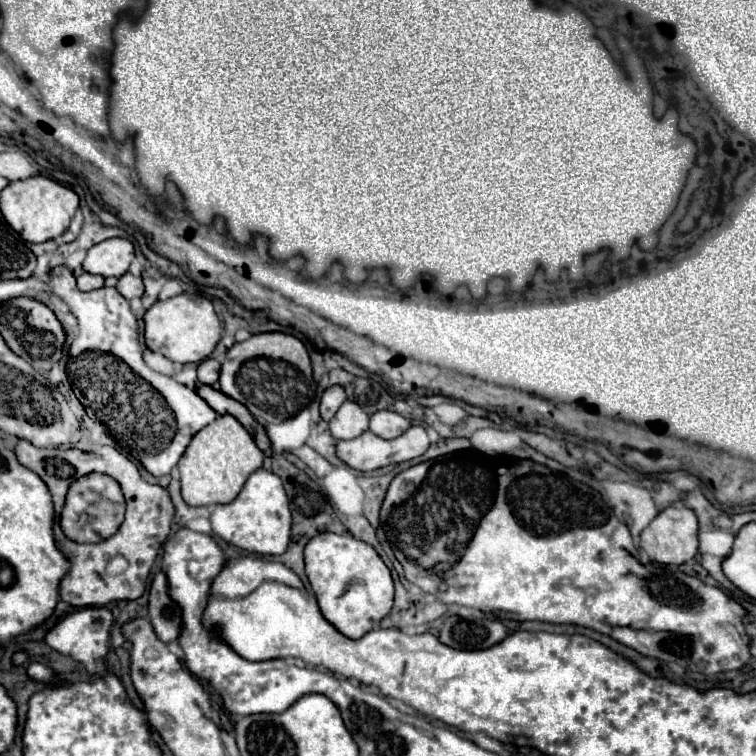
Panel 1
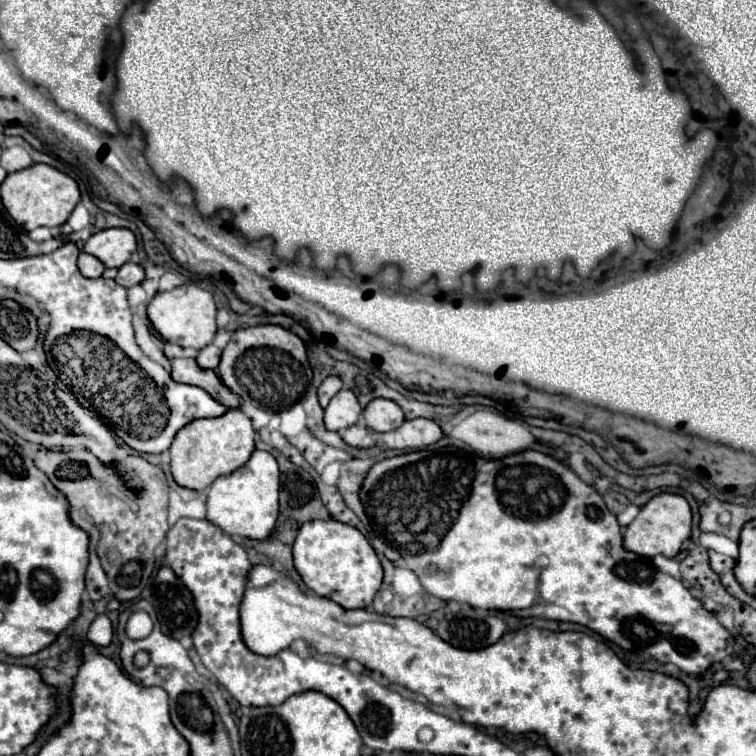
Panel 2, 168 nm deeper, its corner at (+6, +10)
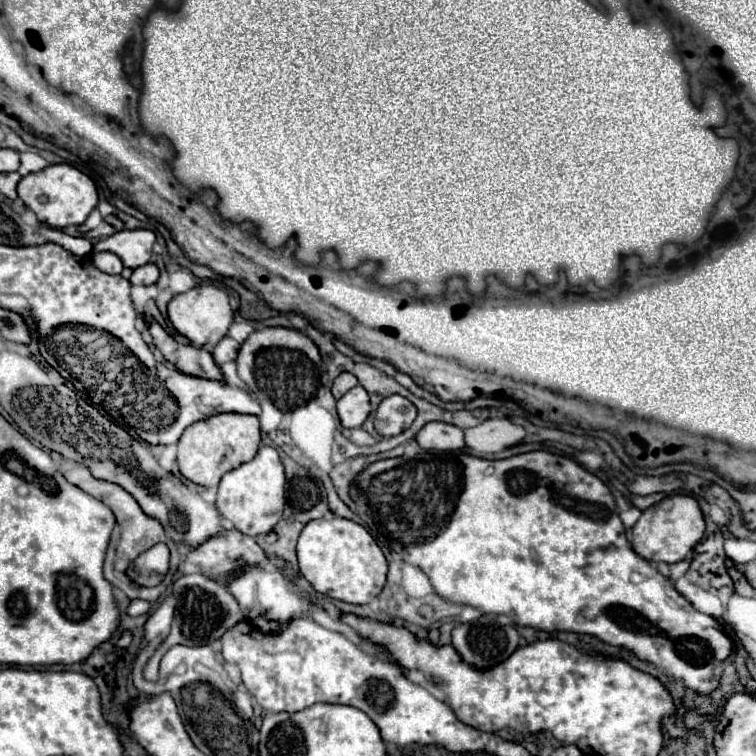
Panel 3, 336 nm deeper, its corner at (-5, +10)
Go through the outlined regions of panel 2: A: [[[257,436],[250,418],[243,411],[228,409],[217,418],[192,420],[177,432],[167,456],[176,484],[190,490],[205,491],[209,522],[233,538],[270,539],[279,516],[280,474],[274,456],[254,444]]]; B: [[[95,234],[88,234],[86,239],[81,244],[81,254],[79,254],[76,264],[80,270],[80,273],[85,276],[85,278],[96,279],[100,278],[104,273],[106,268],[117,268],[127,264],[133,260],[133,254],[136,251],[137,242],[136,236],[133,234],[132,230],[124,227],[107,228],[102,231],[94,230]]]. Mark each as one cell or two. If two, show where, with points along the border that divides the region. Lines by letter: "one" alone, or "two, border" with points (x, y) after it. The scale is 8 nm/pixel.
A: two, border (256, 446), (242, 465), (230, 473), (220, 475), (206, 491)
B: two, border (82, 251), (94, 255), (106, 267)

